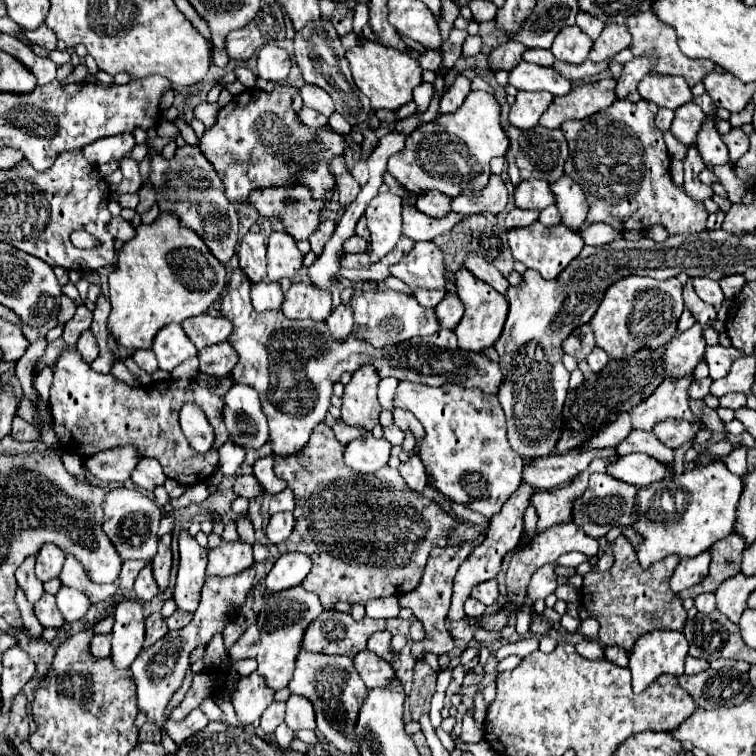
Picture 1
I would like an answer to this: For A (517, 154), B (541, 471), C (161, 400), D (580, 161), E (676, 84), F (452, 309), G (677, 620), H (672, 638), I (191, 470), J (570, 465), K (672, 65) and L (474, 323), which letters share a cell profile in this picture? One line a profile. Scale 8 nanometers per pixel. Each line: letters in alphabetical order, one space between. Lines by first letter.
A
B J
C I
D
E
F
G
H
K
L

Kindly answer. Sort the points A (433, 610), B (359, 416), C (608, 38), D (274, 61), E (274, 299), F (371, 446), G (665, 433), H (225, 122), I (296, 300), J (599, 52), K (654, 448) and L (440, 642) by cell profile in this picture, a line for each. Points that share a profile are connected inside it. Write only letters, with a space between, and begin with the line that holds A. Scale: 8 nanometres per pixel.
A L
B
C J
D
E
F
G
H
I
K

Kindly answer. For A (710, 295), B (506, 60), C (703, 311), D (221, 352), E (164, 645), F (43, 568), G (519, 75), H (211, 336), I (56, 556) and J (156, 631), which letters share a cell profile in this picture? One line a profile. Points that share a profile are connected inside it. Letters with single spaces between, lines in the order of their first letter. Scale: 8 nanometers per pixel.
A
B
C
D
E
F I
G
H
J

